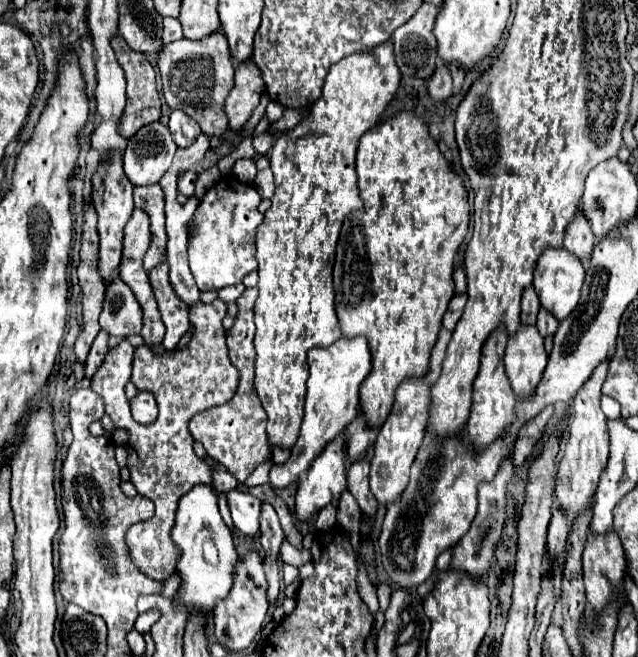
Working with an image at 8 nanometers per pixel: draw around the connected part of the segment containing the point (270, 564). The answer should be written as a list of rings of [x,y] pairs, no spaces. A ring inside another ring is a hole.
[[[271,504],[261,506],[261,516],[259,516],[259,526],[261,526],[261,546],[265,550],[265,574],[269,578],[269,598],[271,602],[279,594],[279,546],[283,542],[283,530],[279,526],[279,518],[273,510]]]

